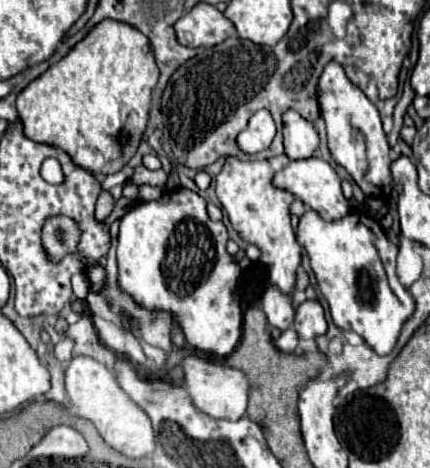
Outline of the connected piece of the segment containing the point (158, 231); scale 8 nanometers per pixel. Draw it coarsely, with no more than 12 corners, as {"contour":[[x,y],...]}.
{"contour":[[180,188],[120,218],[118,286],[186,342],[240,342],[240,266]]}

